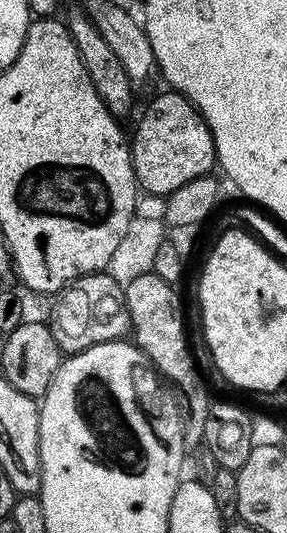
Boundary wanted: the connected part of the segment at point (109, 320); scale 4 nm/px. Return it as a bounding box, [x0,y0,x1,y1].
[47,271,130,354]

